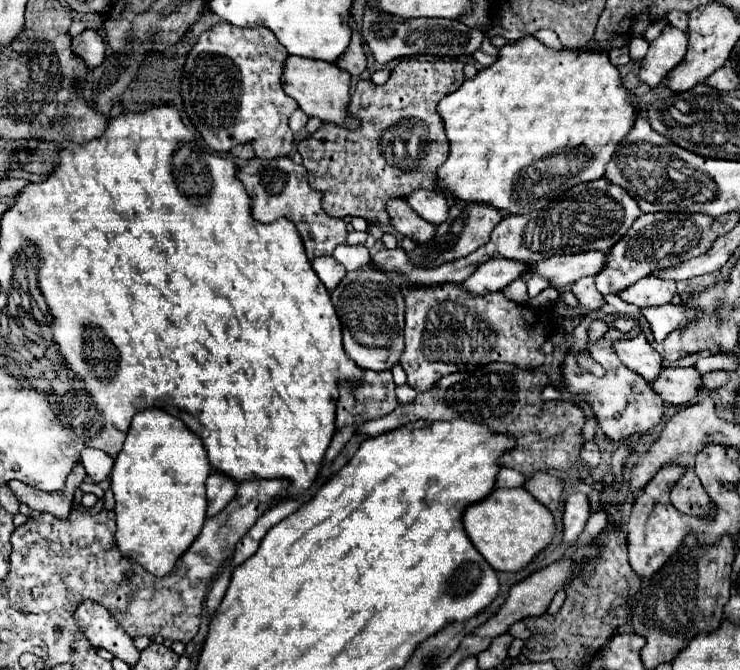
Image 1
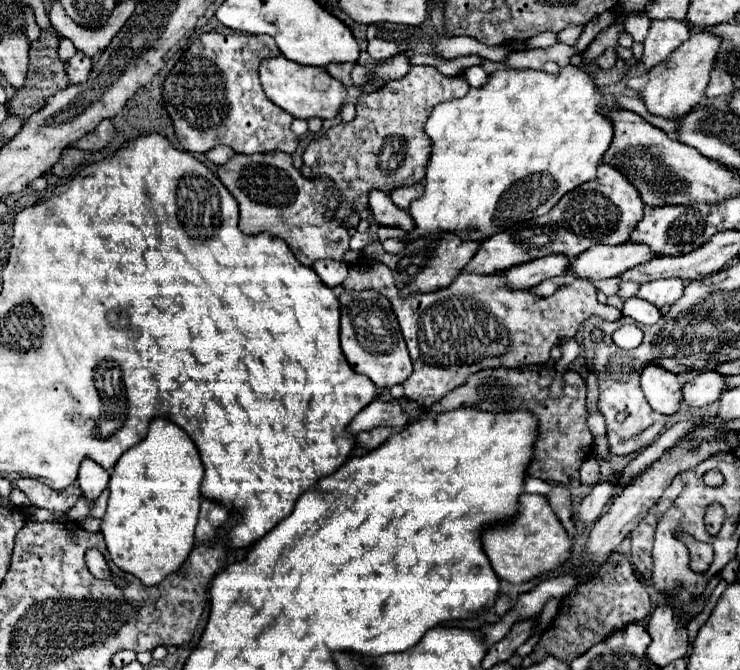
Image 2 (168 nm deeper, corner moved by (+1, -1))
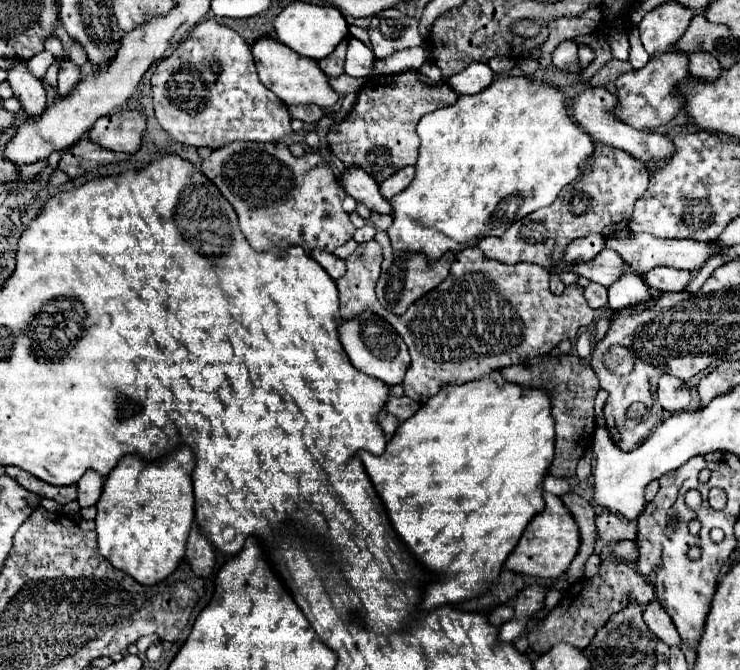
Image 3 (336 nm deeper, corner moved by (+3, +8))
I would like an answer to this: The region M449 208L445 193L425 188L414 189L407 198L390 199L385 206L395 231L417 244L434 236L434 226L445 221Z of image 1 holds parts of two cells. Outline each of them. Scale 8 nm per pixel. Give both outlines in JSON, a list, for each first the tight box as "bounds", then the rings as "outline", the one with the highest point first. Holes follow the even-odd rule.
[{"bounds":[405,188,450,226],"outline":[[[417,188],[409,193],[405,201],[417,215],[433,226],[443,223],[448,216],[450,206],[447,203],[447,195],[440,191]]]},{"bounds":[385,198,434,243],"outline":[[[394,198],[387,201],[385,210],[390,217],[390,225],[403,237],[409,237],[415,243],[425,243],[434,236],[434,226],[417,215],[405,201],[405,198]]]}]

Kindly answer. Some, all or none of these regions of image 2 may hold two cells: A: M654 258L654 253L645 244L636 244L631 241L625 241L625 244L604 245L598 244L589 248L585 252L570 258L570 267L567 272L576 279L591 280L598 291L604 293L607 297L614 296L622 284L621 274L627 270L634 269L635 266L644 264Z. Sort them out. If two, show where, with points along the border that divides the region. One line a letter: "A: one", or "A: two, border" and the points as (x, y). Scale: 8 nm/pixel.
A: two, border (620, 276), (613, 275), (593, 282)

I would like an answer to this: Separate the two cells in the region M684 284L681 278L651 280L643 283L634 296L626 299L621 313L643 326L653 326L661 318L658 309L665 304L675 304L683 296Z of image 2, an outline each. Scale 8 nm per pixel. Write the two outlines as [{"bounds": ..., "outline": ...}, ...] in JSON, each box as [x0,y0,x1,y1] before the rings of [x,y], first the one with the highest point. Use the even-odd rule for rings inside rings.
[{"bounds":[635,278,684,308],"outline":[[[681,278],[651,280],[643,283],[635,295],[637,298],[662,308],[665,304],[675,304],[683,296],[684,284]]]},{"bounds":[621,295,661,326],"outline":[[[634,295],[626,299],[621,313],[623,316],[636,320],[643,326],[653,326],[661,318],[661,313],[658,309],[654,304],[650,304]]]}]

